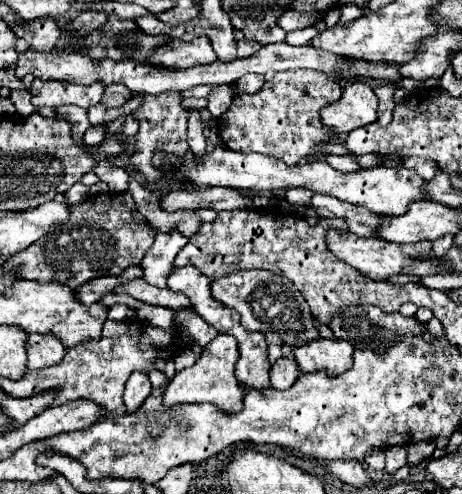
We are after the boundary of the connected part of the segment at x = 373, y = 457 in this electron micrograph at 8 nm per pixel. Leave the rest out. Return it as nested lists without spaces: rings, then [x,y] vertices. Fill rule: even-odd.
[[[372,450],[366,454],[364,462],[374,470],[384,470],[384,450]]]

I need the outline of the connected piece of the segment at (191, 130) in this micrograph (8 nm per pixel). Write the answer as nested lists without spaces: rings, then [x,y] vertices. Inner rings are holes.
[[[192,108],[190,118],[188,118],[188,144],[192,154],[202,156],[206,154],[206,138],[202,136],[202,120],[200,120],[200,110]]]

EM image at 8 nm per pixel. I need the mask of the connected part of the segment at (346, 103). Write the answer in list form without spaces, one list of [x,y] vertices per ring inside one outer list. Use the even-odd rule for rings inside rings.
[[[354,82],[344,88],[342,98],[336,104],[320,110],[320,120],[336,134],[348,134],[356,128],[376,122],[378,98],[374,90],[364,82]]]

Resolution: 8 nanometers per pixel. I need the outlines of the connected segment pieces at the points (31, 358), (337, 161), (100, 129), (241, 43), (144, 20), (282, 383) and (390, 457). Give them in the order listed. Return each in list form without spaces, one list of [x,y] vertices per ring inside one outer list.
[[[28,334],[28,370],[40,370],[52,364],[58,364],[66,352],[60,340],[56,336],[48,334]]]
[[[328,156],[326,162],[340,170],[340,172],[356,172],[356,170],[362,170],[362,166],[352,158],[352,156]]]
[[[90,126],[86,132],[84,132],[84,140],[88,140],[88,144],[100,144],[104,140],[106,132],[104,132],[104,126]]]
[[[238,40],[238,58],[248,58],[250,54],[258,52],[260,44],[256,40]]]
[[[140,16],[140,18],[134,18],[136,26],[144,32],[150,32],[150,34],[158,34],[158,26],[156,26],[156,18],[154,16]]]
[[[290,358],[276,360],[276,364],[270,370],[272,388],[276,390],[288,390],[298,380],[298,376],[300,376],[300,368],[296,360],[290,360]]]
[[[392,446],[392,448],[386,448],[386,472],[394,472],[398,470],[400,466],[406,464],[406,448],[404,446]]]

